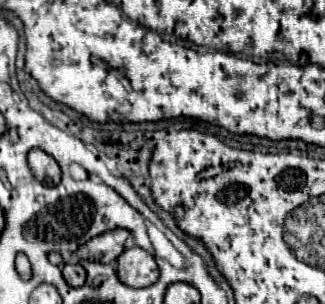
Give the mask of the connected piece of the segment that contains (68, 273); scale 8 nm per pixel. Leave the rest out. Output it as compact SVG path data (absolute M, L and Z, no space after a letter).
M66 263L62 275L70 287L82 287L86 283L86 271L80 263Z

